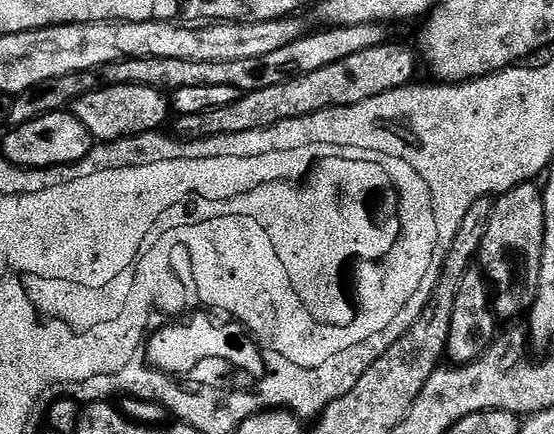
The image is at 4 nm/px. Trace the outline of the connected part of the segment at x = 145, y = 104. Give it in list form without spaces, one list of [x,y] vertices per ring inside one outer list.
[[[101,85],[73,101],[70,110],[74,117],[78,117],[78,121],[82,121],[82,125],[86,125],[93,140],[113,143],[119,139],[160,131],[168,115],[170,119],[170,99],[165,92],[150,89],[146,85]]]

